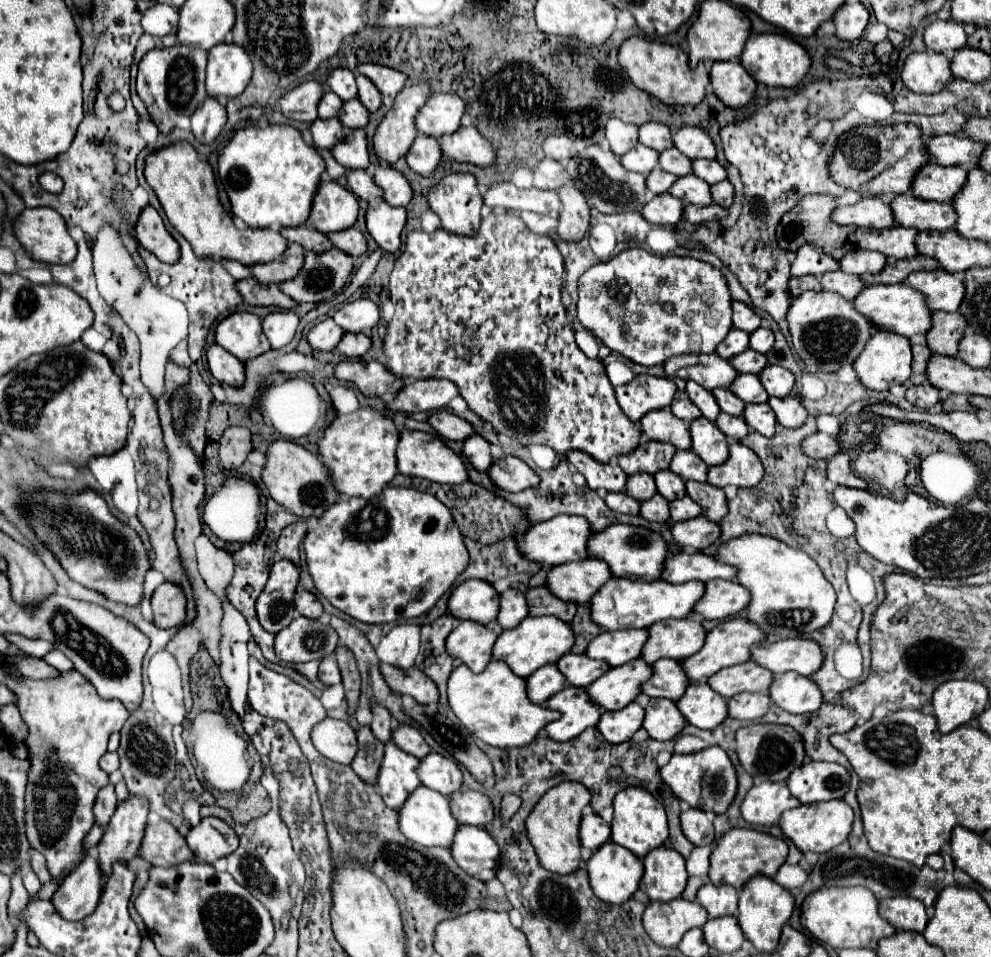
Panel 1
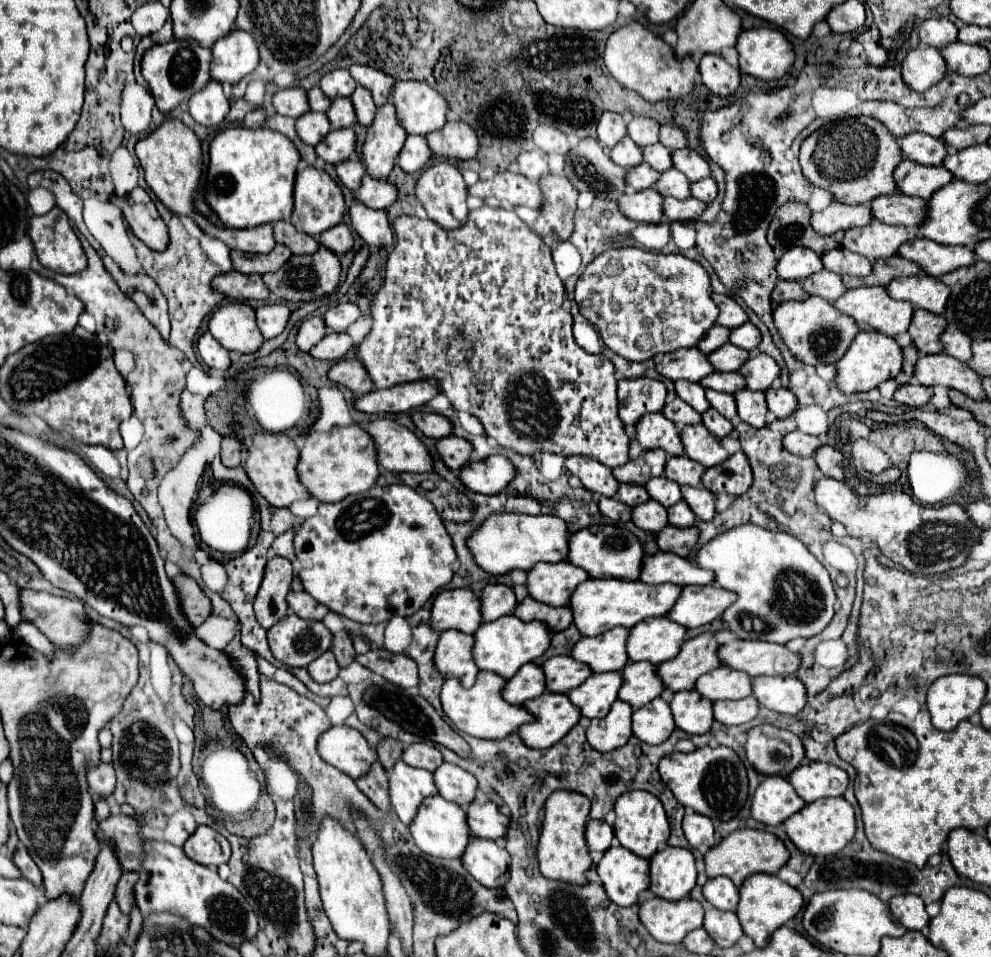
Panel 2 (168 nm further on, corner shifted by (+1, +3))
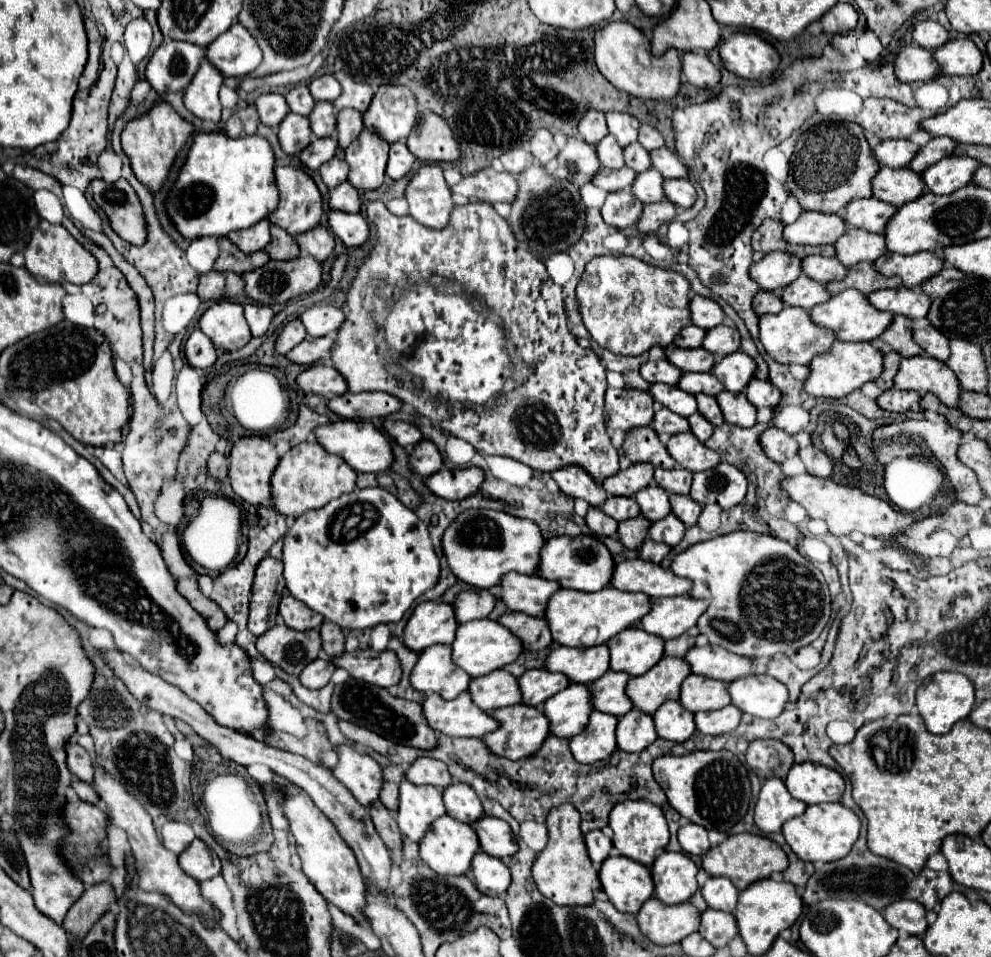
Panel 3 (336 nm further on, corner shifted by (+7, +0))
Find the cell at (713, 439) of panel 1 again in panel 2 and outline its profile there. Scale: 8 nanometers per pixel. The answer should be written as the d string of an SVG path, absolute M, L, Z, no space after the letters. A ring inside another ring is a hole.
M699 423L699 425L687 425L681 431L681 443L685 447L685 455L703 467L715 467L723 463L729 453L723 449L723 445Z

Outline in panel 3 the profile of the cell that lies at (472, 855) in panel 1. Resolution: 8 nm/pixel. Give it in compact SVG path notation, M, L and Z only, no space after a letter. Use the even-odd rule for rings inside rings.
M483 850L473 856L471 876L477 890L487 896L501 896L511 884L509 868L499 858L493 858Z

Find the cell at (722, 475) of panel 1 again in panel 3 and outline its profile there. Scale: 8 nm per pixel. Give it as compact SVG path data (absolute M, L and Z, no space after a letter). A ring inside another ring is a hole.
M721 462L711 470L693 474L691 498L697 500L701 506L719 504L723 510L727 510L743 502L745 494L747 478L729 462Z

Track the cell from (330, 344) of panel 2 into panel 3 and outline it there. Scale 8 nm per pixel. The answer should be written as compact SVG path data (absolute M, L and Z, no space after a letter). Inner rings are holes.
M323 336L323 338L305 338L297 348L293 348L287 358L295 364L303 364L303 366L309 366L309 364L315 364L323 358L323 354L329 354L331 348L333 348L333 342L335 338L333 336Z

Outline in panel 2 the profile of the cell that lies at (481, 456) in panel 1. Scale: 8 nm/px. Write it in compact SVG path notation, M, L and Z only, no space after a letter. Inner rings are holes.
M447 435L437 441L437 453L451 471L457 471L457 467L461 467L463 461L469 461L471 449L473 447L469 441L455 435Z

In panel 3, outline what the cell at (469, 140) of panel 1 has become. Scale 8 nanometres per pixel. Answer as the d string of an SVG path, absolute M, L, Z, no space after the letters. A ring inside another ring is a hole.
M433 112L421 116L419 126L407 138L407 146L415 158L429 162L455 162L461 156L453 130Z

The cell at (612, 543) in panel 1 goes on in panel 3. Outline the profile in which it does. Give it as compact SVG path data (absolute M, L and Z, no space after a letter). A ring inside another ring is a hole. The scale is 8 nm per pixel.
M555 536L545 542L541 548L539 574L547 580L557 580L563 588L573 588L581 592L597 592L609 586L609 574L613 574L613 554L609 548L593 536Z

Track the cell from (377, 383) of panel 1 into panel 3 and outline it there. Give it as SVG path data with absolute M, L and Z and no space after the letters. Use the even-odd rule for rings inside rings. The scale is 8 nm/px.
M311 366L305 372L301 372L297 376L297 386L303 392L313 392L313 394L321 394L327 396L329 394L345 394L349 392L349 386L345 386L345 378L341 378L341 374L337 374L337 370L333 366Z

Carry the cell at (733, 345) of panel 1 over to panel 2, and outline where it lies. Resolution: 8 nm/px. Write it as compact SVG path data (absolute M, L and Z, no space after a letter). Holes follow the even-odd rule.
M713 325L713 327L705 333L705 337L703 337L703 339L699 339L697 349L709 355L711 351L715 351L715 349L719 349L723 343L727 343L727 333L729 333L729 329L727 329L727 327Z

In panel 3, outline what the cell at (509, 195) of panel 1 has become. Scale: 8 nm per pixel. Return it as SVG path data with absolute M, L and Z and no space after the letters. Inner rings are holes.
M485 168L473 176L463 178L451 190L453 194L463 194L467 198L489 204L513 202L517 196L517 178L509 172L495 172L493 168Z

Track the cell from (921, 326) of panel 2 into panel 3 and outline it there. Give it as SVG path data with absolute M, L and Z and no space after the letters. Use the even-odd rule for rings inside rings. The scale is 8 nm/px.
M901 316L893 318L893 322L885 330L885 334L881 334L881 340L887 342L903 358L921 356L923 354L921 346L917 346L917 342L913 342L913 322L905 320Z

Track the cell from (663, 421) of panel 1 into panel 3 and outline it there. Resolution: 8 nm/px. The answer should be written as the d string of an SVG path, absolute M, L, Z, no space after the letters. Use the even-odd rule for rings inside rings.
M651 426L629 430L623 442L623 450L633 464L651 462L653 466L661 466L661 468L675 468L677 464L673 462L665 444L659 440L657 432Z

